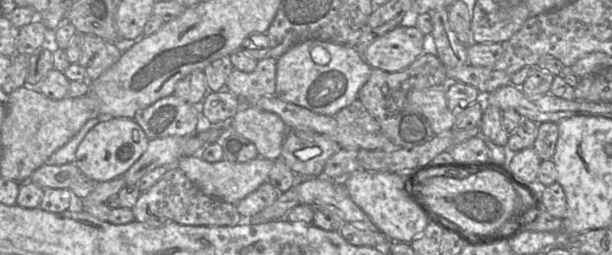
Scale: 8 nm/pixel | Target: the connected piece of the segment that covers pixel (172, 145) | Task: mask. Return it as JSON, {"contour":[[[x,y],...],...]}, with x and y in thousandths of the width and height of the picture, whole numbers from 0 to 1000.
{"contour":[[[279,529],[247,545],[230,616],[203,678],[208,725],[221,725],[227,706],[261,651],[288,651],[299,612],[301,573],[309,533]]]}

